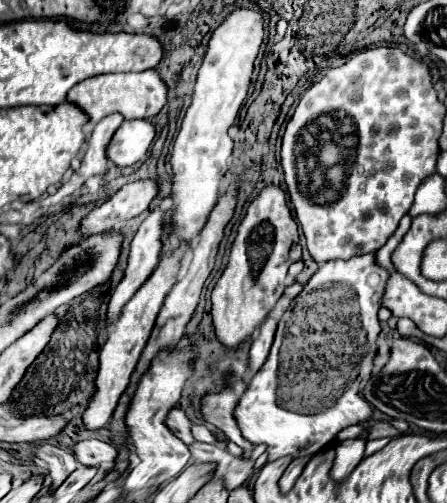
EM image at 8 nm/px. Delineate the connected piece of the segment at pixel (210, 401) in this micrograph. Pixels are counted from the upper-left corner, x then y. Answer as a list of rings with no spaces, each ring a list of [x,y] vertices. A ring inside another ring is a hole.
[[[232,387],[224,389],[224,393],[208,395],[204,399],[204,417],[206,417],[206,421],[210,421],[216,427],[220,427],[230,441],[240,445],[244,449],[242,459],[248,459],[250,453],[254,451],[254,447],[246,439],[242,439],[240,429],[236,427],[236,421],[234,421],[234,415],[232,415],[236,403],[238,403],[238,395],[234,393]]]

